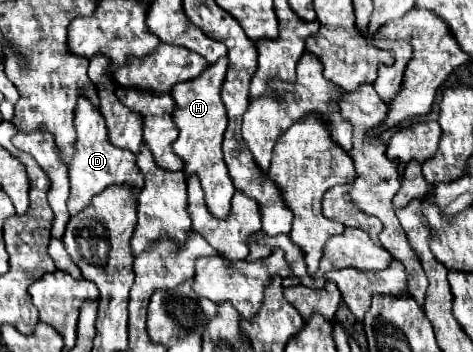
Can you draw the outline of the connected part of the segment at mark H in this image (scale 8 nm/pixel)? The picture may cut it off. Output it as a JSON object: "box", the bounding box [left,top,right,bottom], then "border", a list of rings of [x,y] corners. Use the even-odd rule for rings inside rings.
{"box":[170,57,236,217],"border":[[[222,57],[216,63],[208,65],[208,69],[202,75],[198,75],[198,79],[178,83],[170,91],[172,97],[176,99],[174,123],[180,129],[180,135],[172,147],[176,155],[182,157],[184,161],[184,173],[186,175],[194,173],[200,177],[202,189],[206,193],[206,205],[214,217],[226,217],[230,213],[230,199],[236,191],[222,157],[222,139],[228,127],[228,115],[220,99],[220,91],[226,77],[226,69],[228,69],[228,57]]]}

